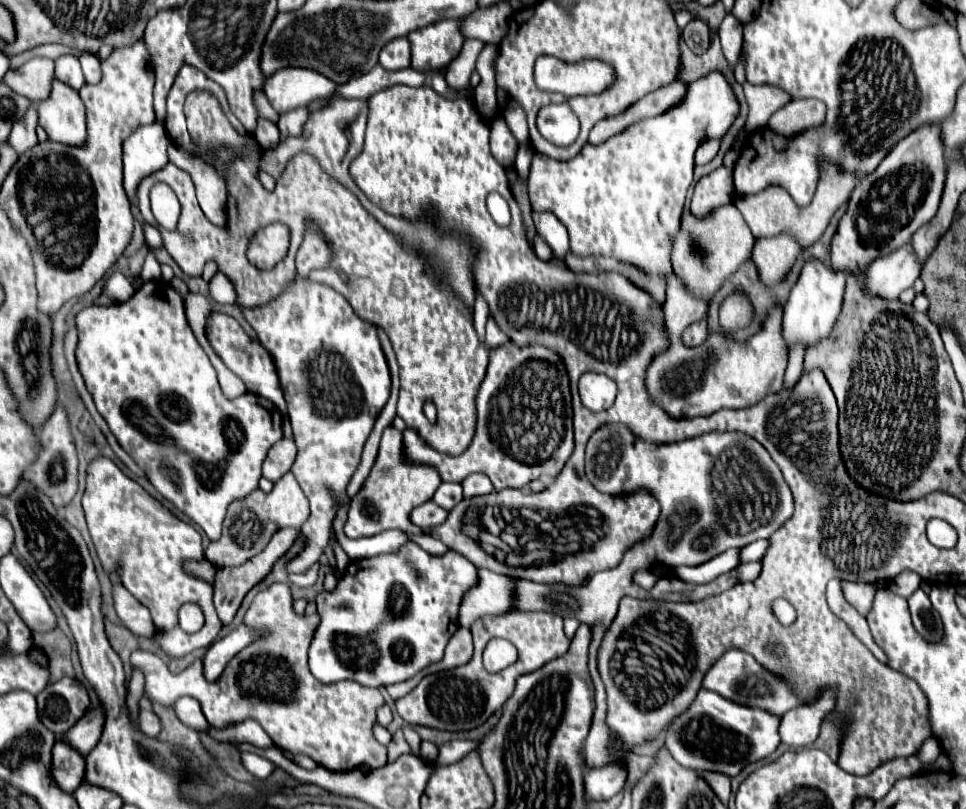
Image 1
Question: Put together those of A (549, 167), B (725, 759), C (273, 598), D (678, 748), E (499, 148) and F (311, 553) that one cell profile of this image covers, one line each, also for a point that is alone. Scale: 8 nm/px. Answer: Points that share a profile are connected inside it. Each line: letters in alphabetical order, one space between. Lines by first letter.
A
B D
C
E
F

